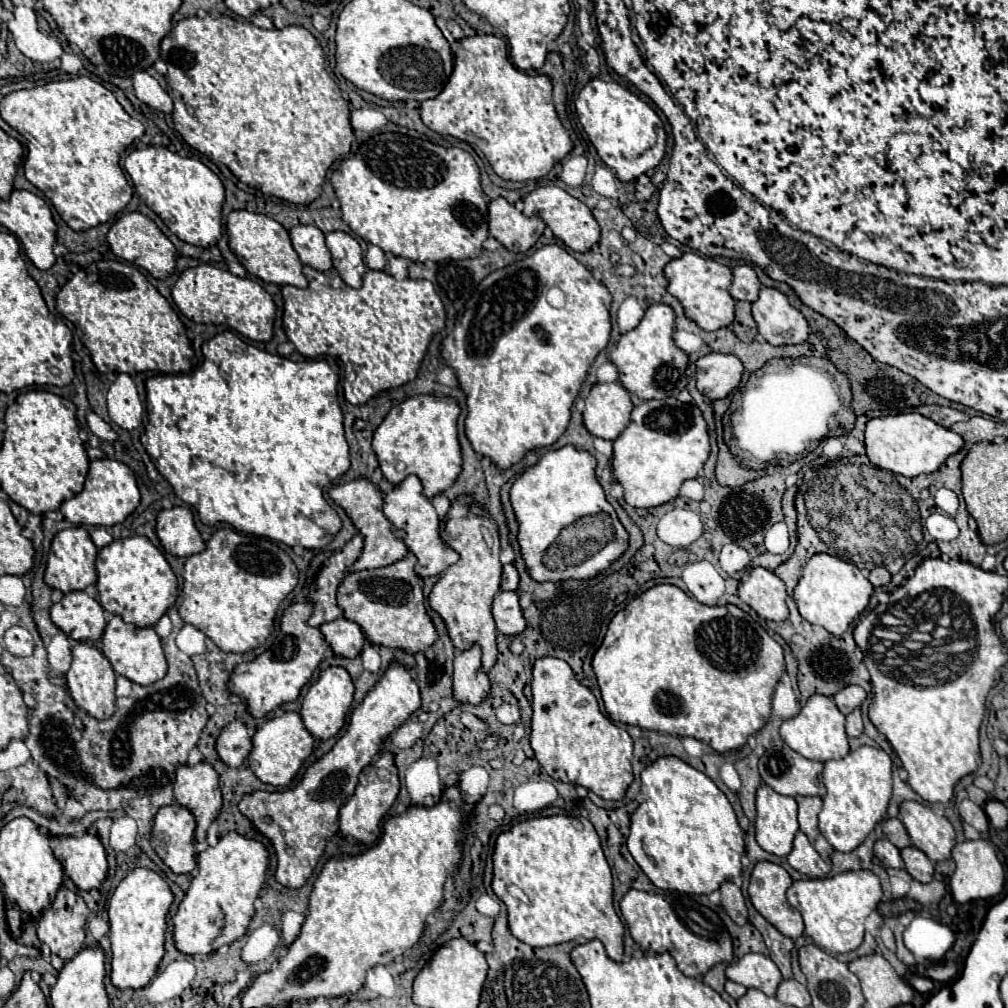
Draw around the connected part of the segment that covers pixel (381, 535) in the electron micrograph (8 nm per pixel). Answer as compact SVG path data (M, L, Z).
M354 479L350 483L344 483L344 485L336 485L330 489L330 499L340 505L346 515L352 519L354 527L360 531L360 535L364 537L364 549L362 549L362 555L358 557L358 561L354 561L348 571L362 571L362 569L376 569L376 567L386 567L386 565L392 565L396 561L400 561L408 549L404 545L404 541L400 539L402 533L392 533L390 529L390 523L386 521L384 513L382 513L382 495L380 491L368 481L368 479Z

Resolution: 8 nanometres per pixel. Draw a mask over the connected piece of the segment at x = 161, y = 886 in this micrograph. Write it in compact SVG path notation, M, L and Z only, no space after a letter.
M148 869L130 871L108 903L108 923L110 923L110 945L112 945L112 973L110 983L124 989L140 989L150 983L156 975L158 963L164 955L164 933L166 933L166 917L172 905L172 893L160 875Z

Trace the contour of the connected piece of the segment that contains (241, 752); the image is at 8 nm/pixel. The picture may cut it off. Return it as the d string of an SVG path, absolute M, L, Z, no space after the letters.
M232 721L230 725L226 725L216 739L216 753L228 767L244 765L250 749L252 741L242 721Z

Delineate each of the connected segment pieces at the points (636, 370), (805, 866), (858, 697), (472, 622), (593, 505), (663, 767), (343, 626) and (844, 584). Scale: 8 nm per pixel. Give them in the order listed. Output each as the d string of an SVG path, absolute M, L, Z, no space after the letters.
M650 305L640 321L640 325L624 333L610 353L610 361L618 367L620 385L636 395L640 401L676 397L686 387L686 365L688 357L682 349L674 345L674 311L668 305Z
M798 831L794 837L794 849L788 855L788 863L798 873L804 873L808 877L826 877L830 871L830 861L818 855L802 831Z
M850 685L850 687L844 687L842 691L838 691L834 695L834 701L836 701L836 707L848 715L854 707L858 707L862 701L866 699L866 691L858 685Z
M458 497L456 501L452 501L444 521L440 523L440 537L450 549L454 549L460 555L460 559L440 575L428 597L430 609L442 617L448 635L456 647L460 645L470 647L474 643L482 647L482 671L488 671L496 663L496 627L490 609L494 595L500 591L502 575L498 555L492 555L492 551L484 543L486 529L490 531L494 529L496 539L496 527L492 519L484 511L474 515L472 501L468 497Z
M566 445L548 451L514 481L510 503L518 521L518 545L526 571L534 581L592 579L628 549L628 533L606 501L594 467L596 461L590 453Z
M658 757L642 771L642 795L644 801L638 805L630 819L630 835L626 845L634 861L658 889L710 895L724 881L734 881L742 875L742 829L726 795L712 783L708 775L690 767L678 757Z
M338 617L336 621L320 625L320 631L326 643L332 647L332 651L346 659L354 659L356 655L360 655L366 643L366 637L360 631L360 627L352 621L346 621L344 617Z
M816 553L804 565L802 577L794 587L794 601L806 621L822 625L832 635L842 635L852 625L852 621L866 609L872 589L872 583L860 573L856 565L828 553Z

